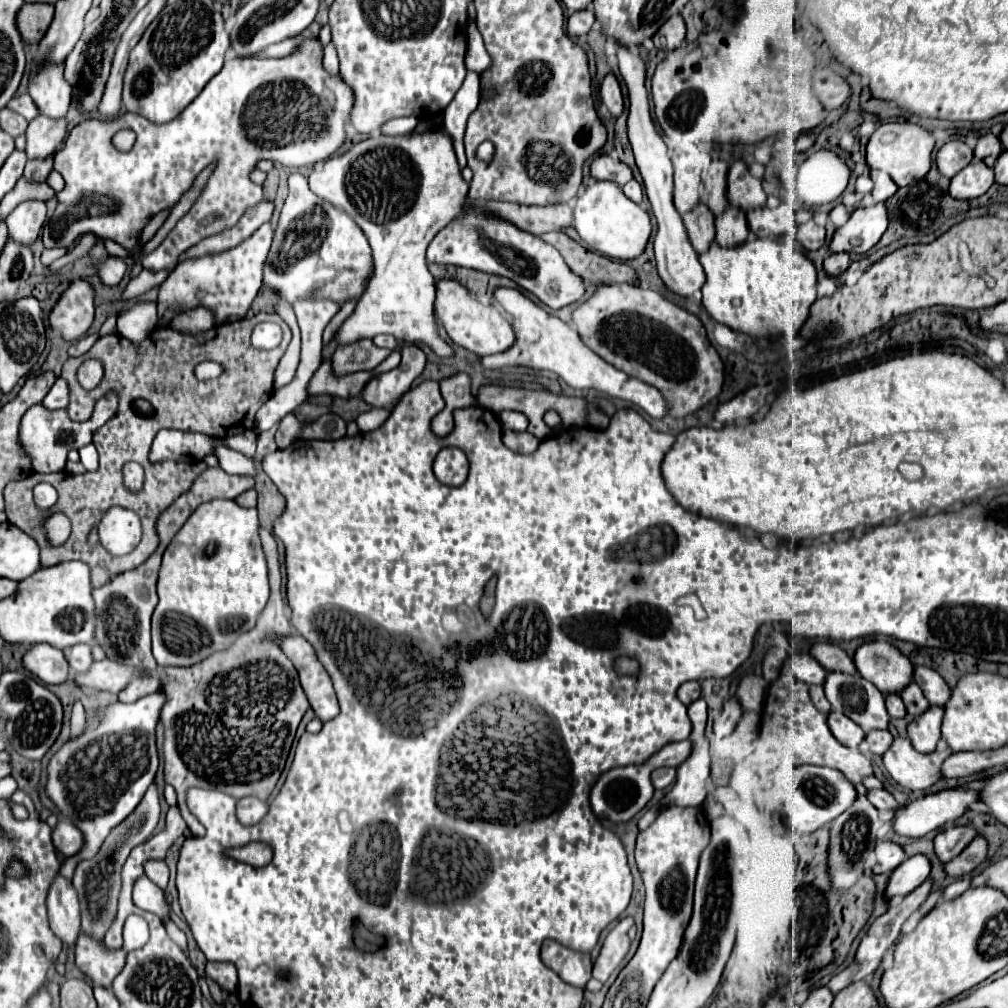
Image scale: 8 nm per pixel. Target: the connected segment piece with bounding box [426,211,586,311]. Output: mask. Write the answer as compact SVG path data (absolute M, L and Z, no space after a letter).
M466 213L450 221L430 241L426 259L432 263L452 263L472 267L484 273L498 273L510 277L526 291L534 293L550 309L562 309L582 299L586 287L584 279L578 277L562 259L556 247L544 243L540 237L518 229L514 223L500 219L492 213Z

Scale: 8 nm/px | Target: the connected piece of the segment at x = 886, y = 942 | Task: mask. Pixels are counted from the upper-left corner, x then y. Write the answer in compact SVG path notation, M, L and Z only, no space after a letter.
M924 881L920 887L916 887L910 895L906 895L896 907L890 907L884 915L880 915L872 925L870 925L870 929L866 931L866 935L862 937L862 941L860 941L860 945L858 945L858 949L856 949L856 957L854 957L854 963L852 965L848 965L844 971L840 971L840 973L836 973L832 979L830 979L830 989L832 989L832 993L838 993L840 989L844 989L846 985L850 985L850 981L860 981L860 979L868 979L874 971L876 971L876 967L880 965L880 961L882 961L882 957L884 957L884 953L892 947L892 943L898 939L898 935L900 935L900 927L902 927L902 923L918 909L918 905L928 897L928 893L930 893L930 881Z

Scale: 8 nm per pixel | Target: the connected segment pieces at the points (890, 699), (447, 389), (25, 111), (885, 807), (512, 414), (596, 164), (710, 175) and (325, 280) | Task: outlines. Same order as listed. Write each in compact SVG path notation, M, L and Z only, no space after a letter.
M886 693L886 709L888 709L890 717L904 717L906 715L902 697L898 693Z
M456 373L452 377L440 379L440 389L442 389L442 397L446 401L446 407L452 411L456 407L466 405L466 403L462 403L462 393L468 393L470 377L464 373Z
M24 93L24 95L20 95L20 97L14 97L14 99L8 103L8 107L14 109L16 113L20 113L22 117L26 117L26 121L32 121L34 117L40 115L38 107L34 105L34 101L32 101L32 97L30 97L28 93Z
M874 789L874 791L868 791L868 801L874 803L874 807L878 811L894 811L898 807L896 799L886 791L886 789Z
M502 411L500 415L500 423L504 429L510 429L510 431L526 431L528 427L528 417L524 413L518 413L518 411Z
M600 155L592 161L592 167L590 167L590 173L592 177L596 179L606 179L606 181L614 181L618 185L624 185L628 183L634 175L632 175L632 169L622 163L622 161L614 161L610 155Z
M718 159L718 161L712 161L710 169L704 171L704 175L702 175L704 191L702 191L700 203L704 203L716 217L728 207L726 173L728 173L728 163Z
M292 173L288 185L290 195L282 207L274 241L264 263L262 285L284 295L288 303L294 303L300 297L330 299L340 305L350 299L358 299L370 279L374 265L366 235L348 213L312 193L306 177L300 173Z

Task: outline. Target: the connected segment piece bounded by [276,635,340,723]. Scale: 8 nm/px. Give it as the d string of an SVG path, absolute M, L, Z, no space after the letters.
M286 635L278 637L276 645L286 653L286 657L294 663L300 685L316 713L316 717L326 723L340 713L338 699L330 681L330 675L324 671L322 663L318 661L312 645L302 639L300 635Z

